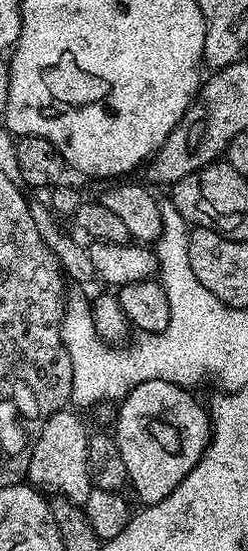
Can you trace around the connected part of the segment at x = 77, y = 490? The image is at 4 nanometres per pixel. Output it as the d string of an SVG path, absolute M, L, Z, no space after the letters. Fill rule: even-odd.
M70 412L54 413L42 422L41 431L32 441L26 477L39 491L66 497L76 505L85 506L92 488L88 475L88 429L82 426L76 414Z

